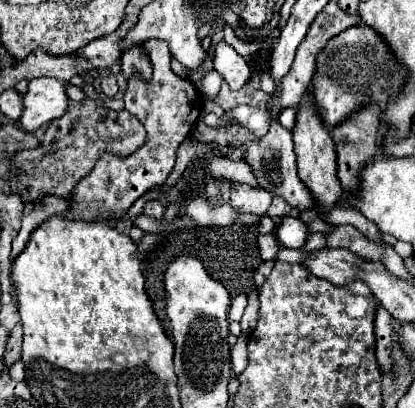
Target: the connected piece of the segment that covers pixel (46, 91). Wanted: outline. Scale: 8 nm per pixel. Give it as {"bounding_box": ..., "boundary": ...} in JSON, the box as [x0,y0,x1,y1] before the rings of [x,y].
{"bounding_box":[18,77,70,133],"boundary":[[[52,77],[32,79],[24,95],[24,113],[18,123],[32,133],[40,125],[62,117],[70,105],[68,85],[68,81],[56,81]]]}

